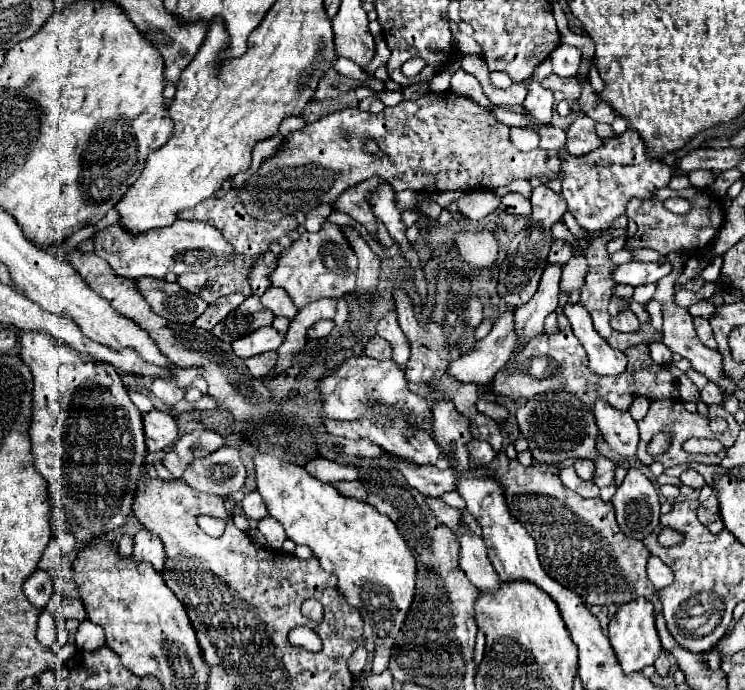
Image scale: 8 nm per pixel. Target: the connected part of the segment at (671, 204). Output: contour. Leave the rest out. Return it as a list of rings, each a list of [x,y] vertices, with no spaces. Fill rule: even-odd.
[[[670,198],[664,202],[665,208],[675,214],[686,214],[690,211],[691,204],[684,198]]]

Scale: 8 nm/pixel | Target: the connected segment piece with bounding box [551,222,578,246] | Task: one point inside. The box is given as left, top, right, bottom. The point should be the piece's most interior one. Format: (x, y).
(558, 231)

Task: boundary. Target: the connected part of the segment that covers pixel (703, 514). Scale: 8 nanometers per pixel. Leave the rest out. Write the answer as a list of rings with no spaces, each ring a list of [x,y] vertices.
[[[712,494],[708,500],[704,500],[698,508],[698,520],[710,530],[710,532],[720,532],[724,528],[722,516],[720,516],[720,506],[718,506],[718,498]]]

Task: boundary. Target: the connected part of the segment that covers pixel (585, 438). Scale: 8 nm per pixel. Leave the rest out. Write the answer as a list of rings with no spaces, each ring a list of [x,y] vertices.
[[[566,392],[536,396],[536,398],[528,400],[522,408],[518,408],[516,420],[518,420],[518,426],[520,426],[524,440],[528,440],[530,452],[532,452],[536,462],[564,464],[568,460],[574,462],[574,460],[590,458],[596,464],[594,484],[600,488],[614,484],[616,464],[608,458],[598,456],[598,452],[596,452],[598,426],[596,426],[594,414],[590,408],[584,408],[584,404],[580,404],[580,400],[576,400],[574,396],[568,396]]]

